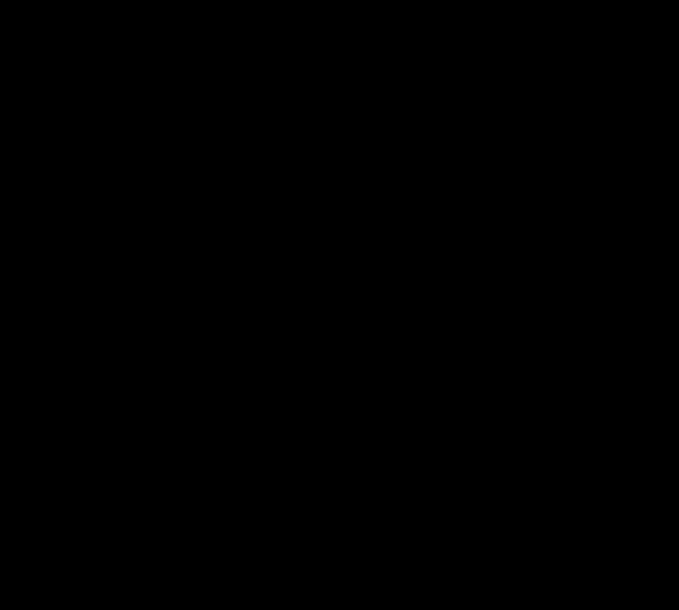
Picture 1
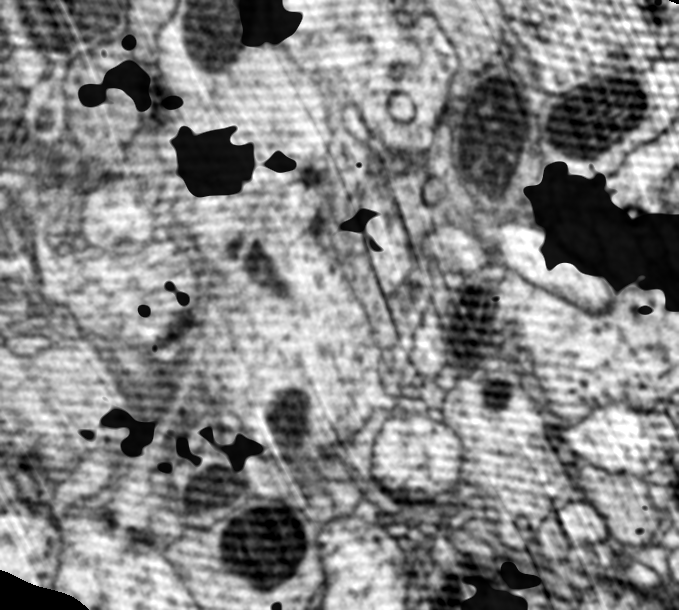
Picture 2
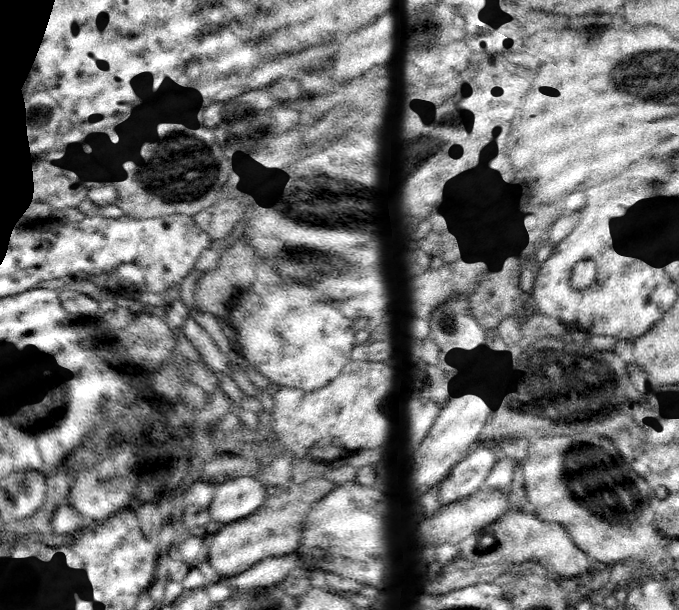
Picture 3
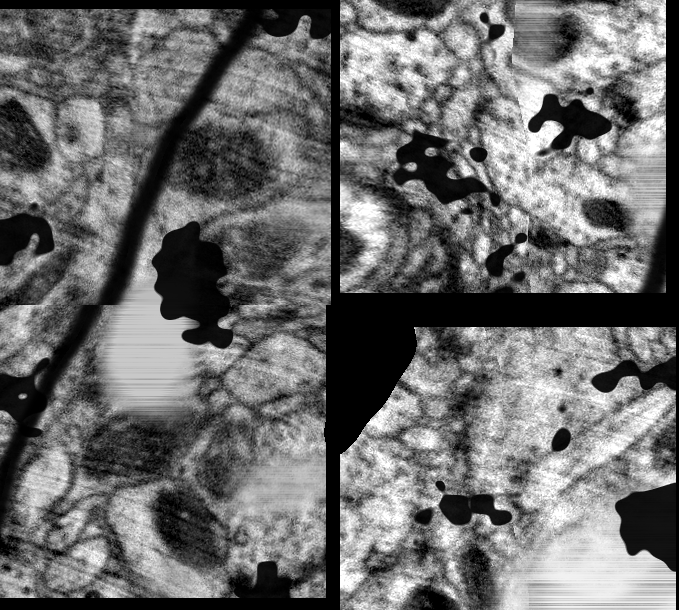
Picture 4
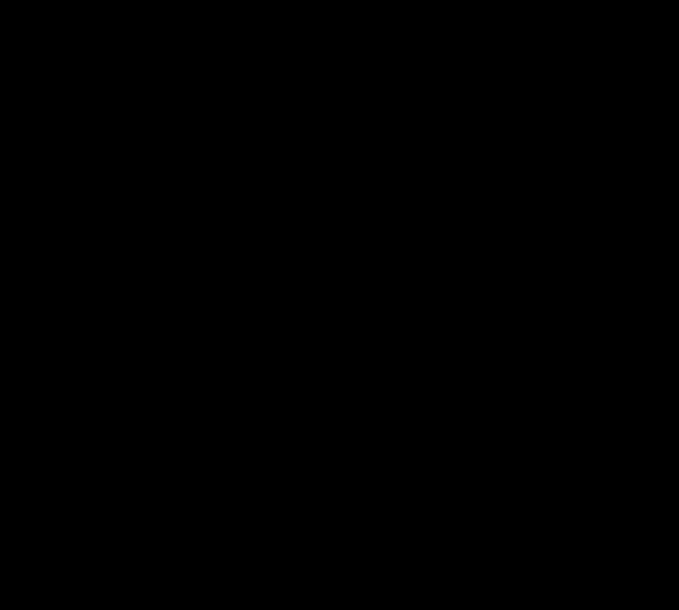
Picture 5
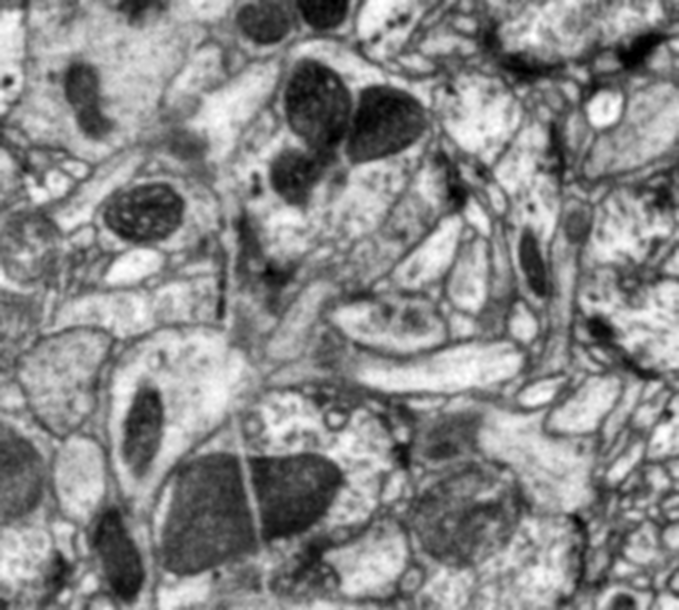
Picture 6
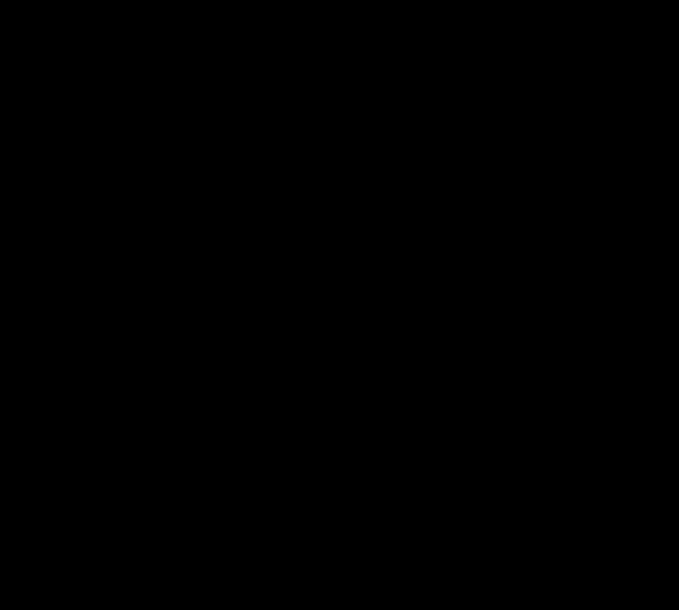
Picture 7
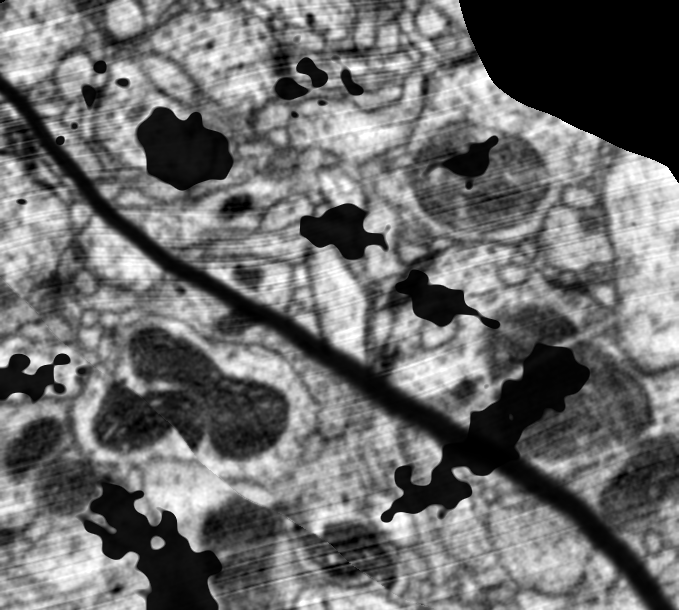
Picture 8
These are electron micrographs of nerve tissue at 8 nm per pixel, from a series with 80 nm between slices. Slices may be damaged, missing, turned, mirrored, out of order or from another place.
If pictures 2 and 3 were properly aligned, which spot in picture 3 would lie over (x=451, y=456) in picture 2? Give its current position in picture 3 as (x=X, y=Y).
(x=306, y=372)

